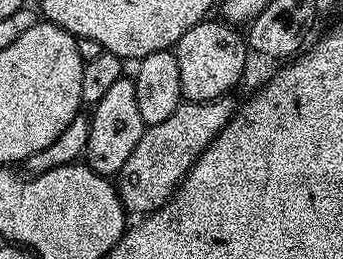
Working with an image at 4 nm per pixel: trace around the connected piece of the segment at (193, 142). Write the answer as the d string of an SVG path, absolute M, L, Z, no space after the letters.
M227 96L203 103L184 101L170 119L145 128L142 139L138 139L138 147L134 147L130 159L126 159L118 174L121 203L129 214L147 215L167 203L208 144L228 126L229 119L238 108L237 102L232 100L231 96Z

